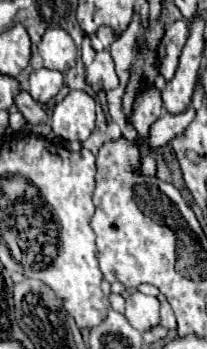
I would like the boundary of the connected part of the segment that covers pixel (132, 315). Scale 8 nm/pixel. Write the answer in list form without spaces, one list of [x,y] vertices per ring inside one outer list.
[[[134,291],[128,299],[126,299],[126,319],[130,321],[132,327],[136,327],[138,331],[146,331],[152,329],[154,325],[158,325],[160,321],[160,301],[152,295],[142,295],[138,291]]]

